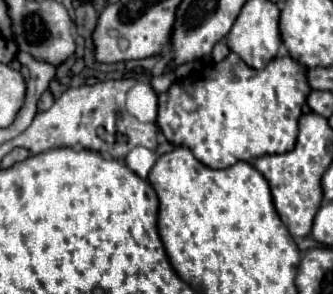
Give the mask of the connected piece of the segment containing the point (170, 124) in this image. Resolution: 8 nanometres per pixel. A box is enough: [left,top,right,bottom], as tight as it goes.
[156,53,310,169]

